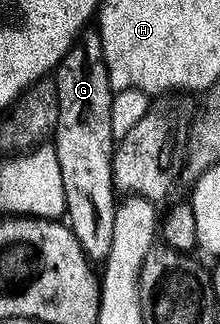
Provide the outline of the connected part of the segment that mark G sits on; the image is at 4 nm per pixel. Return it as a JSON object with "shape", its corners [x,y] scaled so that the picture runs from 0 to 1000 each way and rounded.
{"shape":[[[377,90],[332,145],[300,160],[295,179],[250,210],[241,231],[259,265],[259,389],[245,392],[236,454],[259,469],[277,549],[291,559],[300,673],[309,698],[345,722],[350,744],[395,793],[427,809],[477,806],[509,759],[509,719],[523,698],[532,642],[527,583],[518,577],[514,491],[527,435],[509,414],[509,302],[518,281],[491,253],[486,204],[468,188],[468,130],[441,90]]]}

